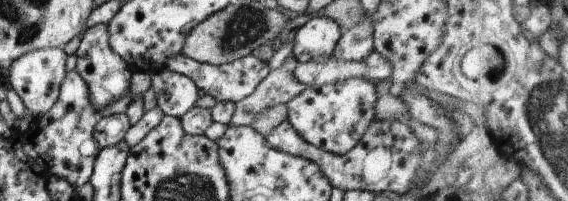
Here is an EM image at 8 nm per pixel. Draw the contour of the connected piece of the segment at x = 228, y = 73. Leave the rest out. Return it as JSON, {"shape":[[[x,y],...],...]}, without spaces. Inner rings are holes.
{"shape":[[[178,54],[166,61],[169,71],[188,77],[202,95],[210,95],[222,102],[238,102],[249,95],[266,78],[269,73],[267,63],[258,61],[254,56],[248,55],[223,65],[201,63],[191,58]]]}

